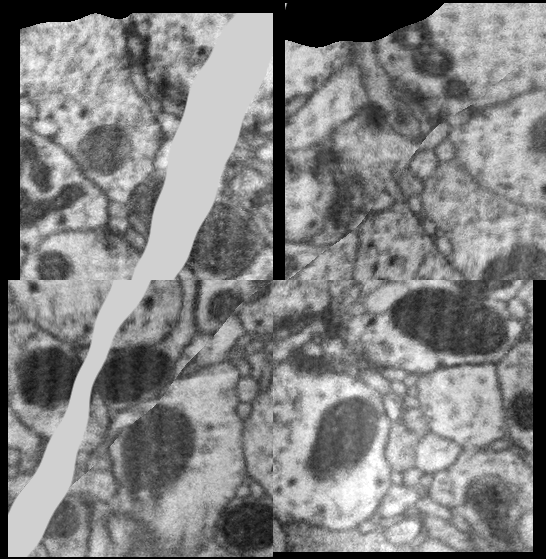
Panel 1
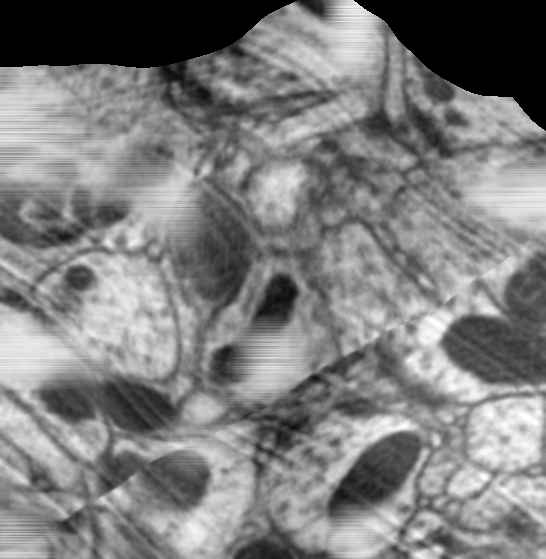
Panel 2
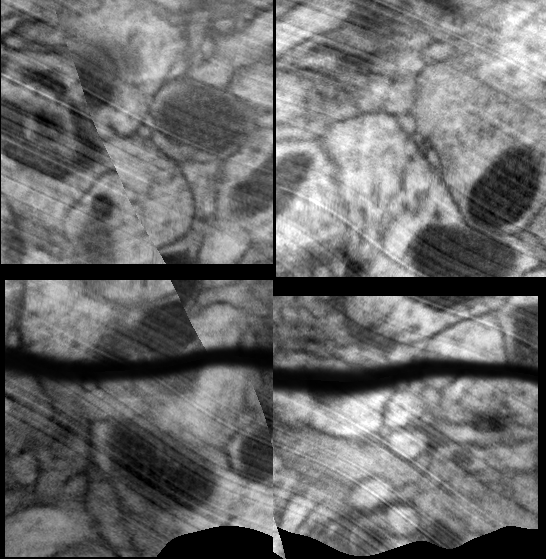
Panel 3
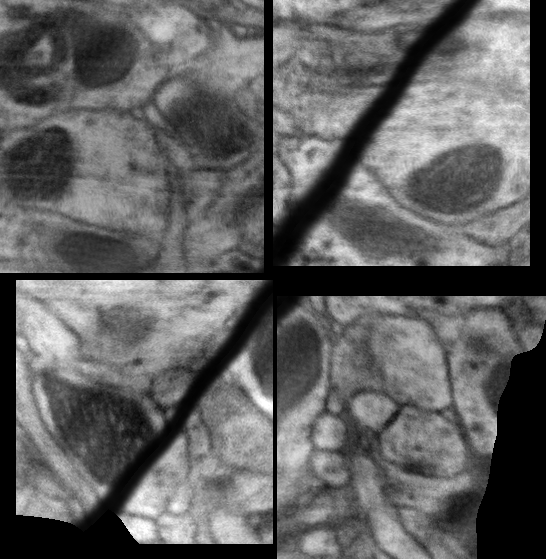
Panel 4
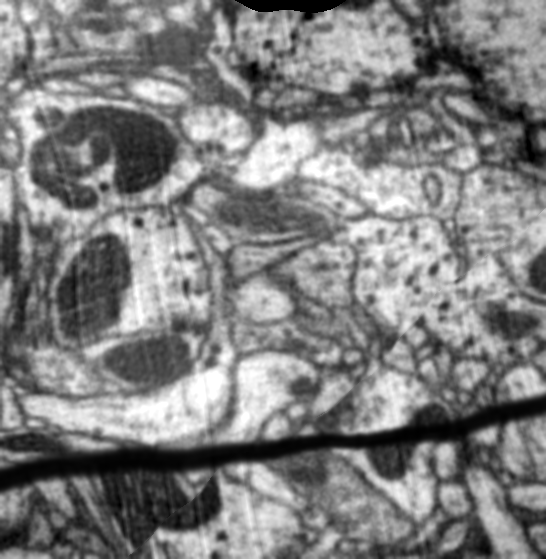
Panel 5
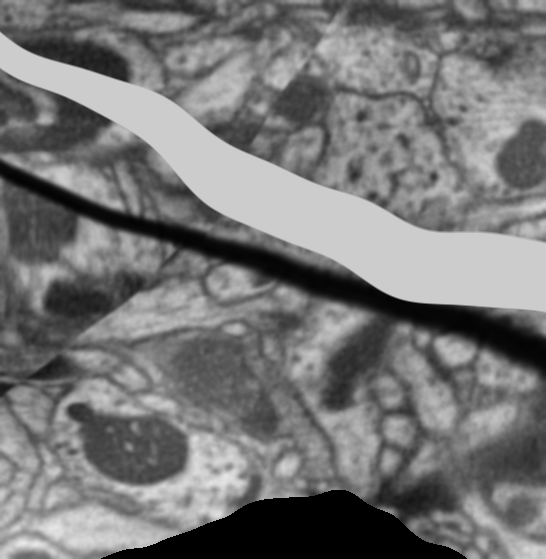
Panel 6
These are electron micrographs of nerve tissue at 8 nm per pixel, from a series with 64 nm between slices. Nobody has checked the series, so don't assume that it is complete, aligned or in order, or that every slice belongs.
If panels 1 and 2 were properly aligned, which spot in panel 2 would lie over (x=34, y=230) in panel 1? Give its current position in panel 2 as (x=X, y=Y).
(x=67, y=246)

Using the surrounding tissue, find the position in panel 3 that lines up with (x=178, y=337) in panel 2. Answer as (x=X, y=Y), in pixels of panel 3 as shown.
(x=191, y=189)

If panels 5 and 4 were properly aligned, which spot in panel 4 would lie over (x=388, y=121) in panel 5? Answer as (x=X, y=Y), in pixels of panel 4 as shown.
(x=323, y=53)

